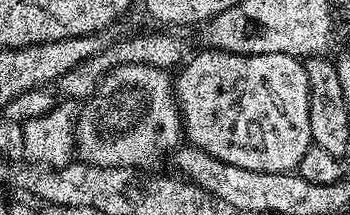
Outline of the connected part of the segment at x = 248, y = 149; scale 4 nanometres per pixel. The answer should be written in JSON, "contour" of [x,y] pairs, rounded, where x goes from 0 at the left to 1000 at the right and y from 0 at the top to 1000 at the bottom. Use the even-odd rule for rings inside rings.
{"contour":[[[577,228],[577,242],[543,298],[537,293],[506,335],[511,349],[503,349],[503,437],[509,447],[509,493],[520,507],[526,628],[551,679],[571,688],[571,698],[606,730],[629,730],[629,749],[651,749],[651,767],[674,767],[686,786],[720,786],[731,805],[837,800],[857,777],[863,735],[880,712],[897,656],[891,637],[891,577],[880,563],[886,470],[880,442],[880,340],[874,335],[874,298],[860,270],[837,256],[814,256],[811,247],[677,256],[674,247],[651,247],[649,237]]]}

